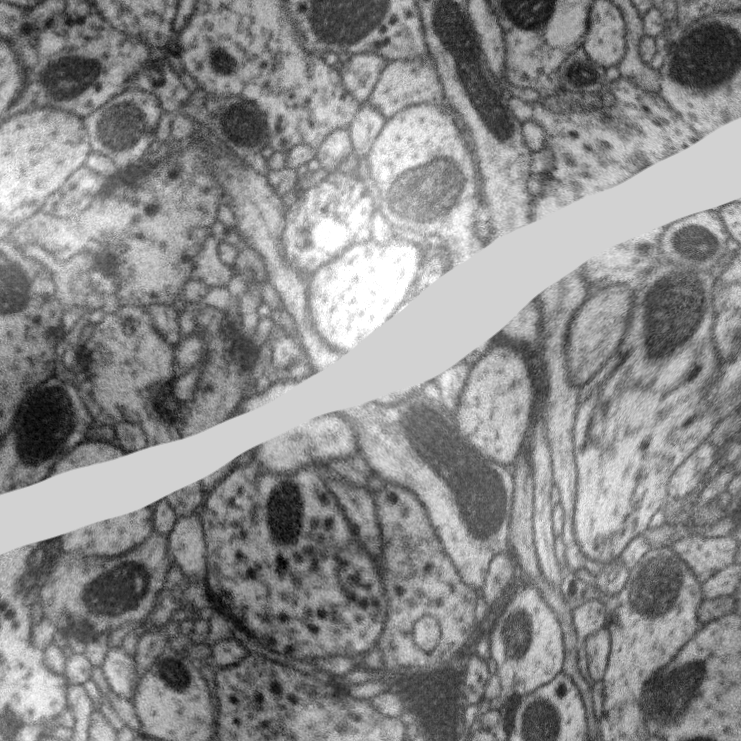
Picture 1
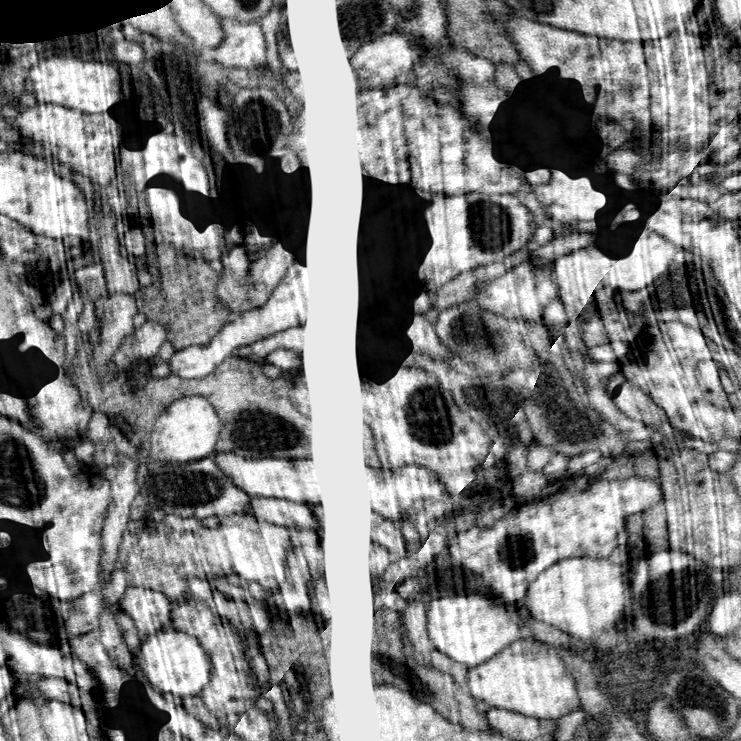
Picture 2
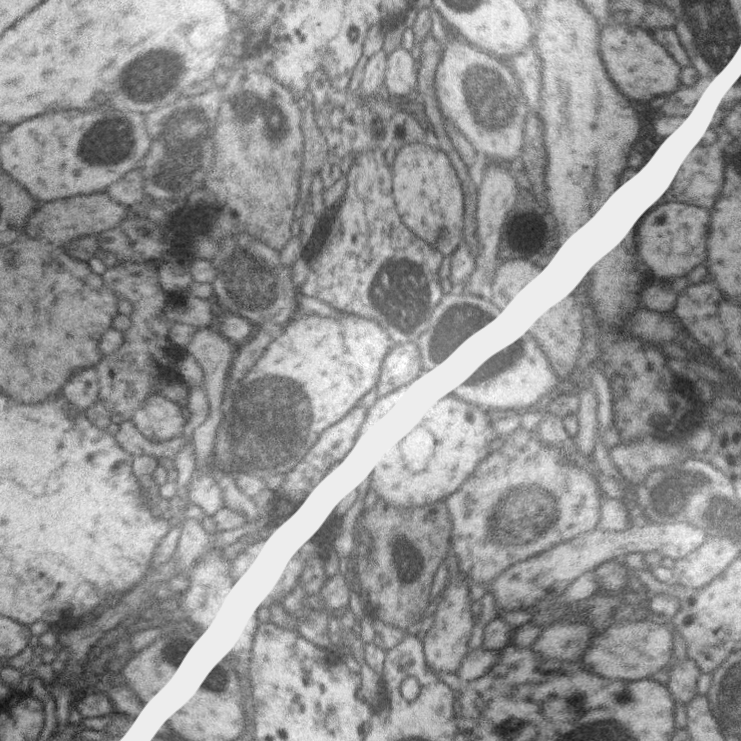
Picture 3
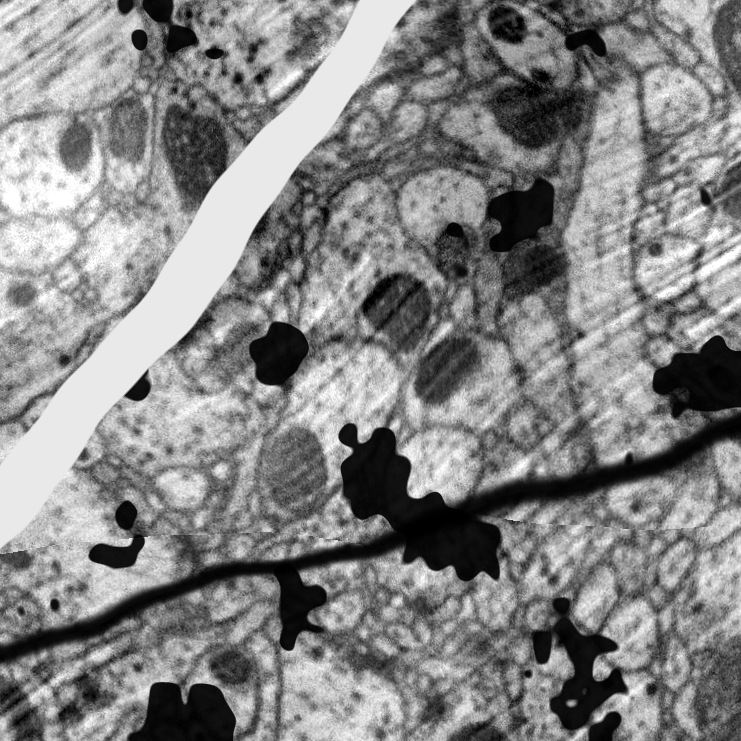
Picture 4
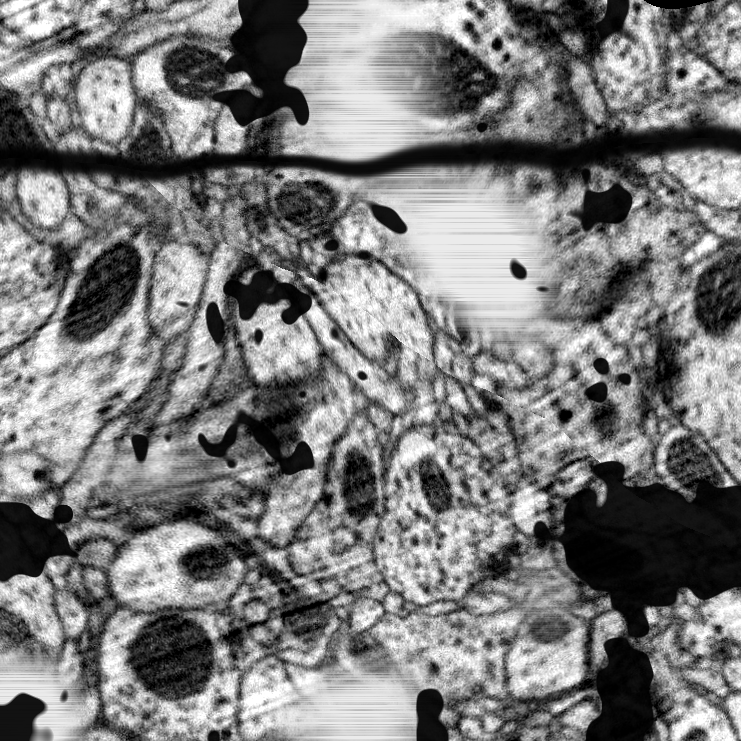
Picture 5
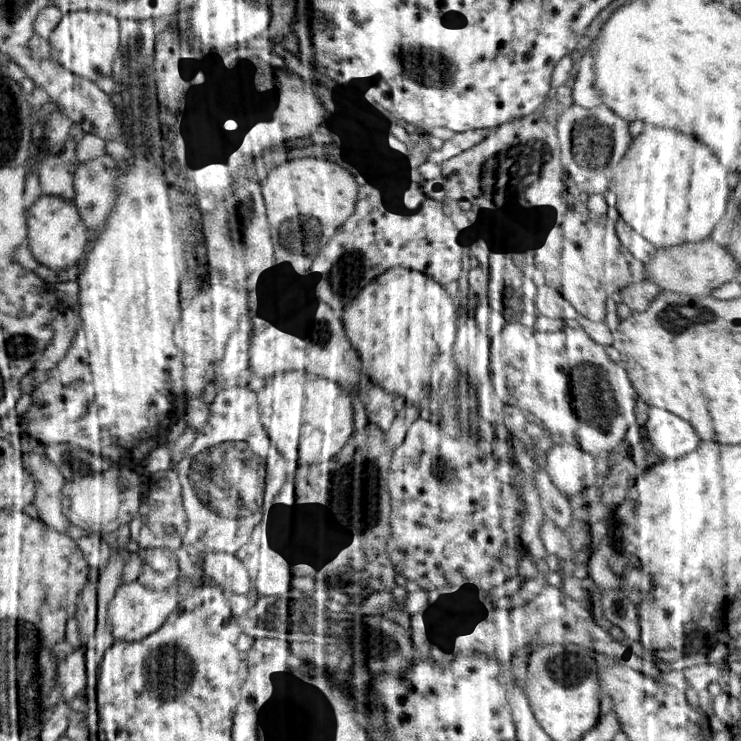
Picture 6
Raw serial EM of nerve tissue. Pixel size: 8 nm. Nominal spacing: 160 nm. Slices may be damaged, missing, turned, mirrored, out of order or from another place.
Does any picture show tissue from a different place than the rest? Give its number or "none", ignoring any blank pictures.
2

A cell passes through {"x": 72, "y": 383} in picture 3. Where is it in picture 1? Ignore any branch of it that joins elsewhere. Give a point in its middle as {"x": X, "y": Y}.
{"x": 0, "y": 674}

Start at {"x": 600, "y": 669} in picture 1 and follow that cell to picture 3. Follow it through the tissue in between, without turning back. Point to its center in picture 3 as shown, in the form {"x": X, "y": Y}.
{"x": 702, "y": 726}

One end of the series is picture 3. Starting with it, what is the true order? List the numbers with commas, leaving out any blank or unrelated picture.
3, 4, 6, 5, 1

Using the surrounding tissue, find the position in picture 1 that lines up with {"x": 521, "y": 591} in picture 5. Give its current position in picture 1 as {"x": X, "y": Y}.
{"x": 201, "y": 633}

